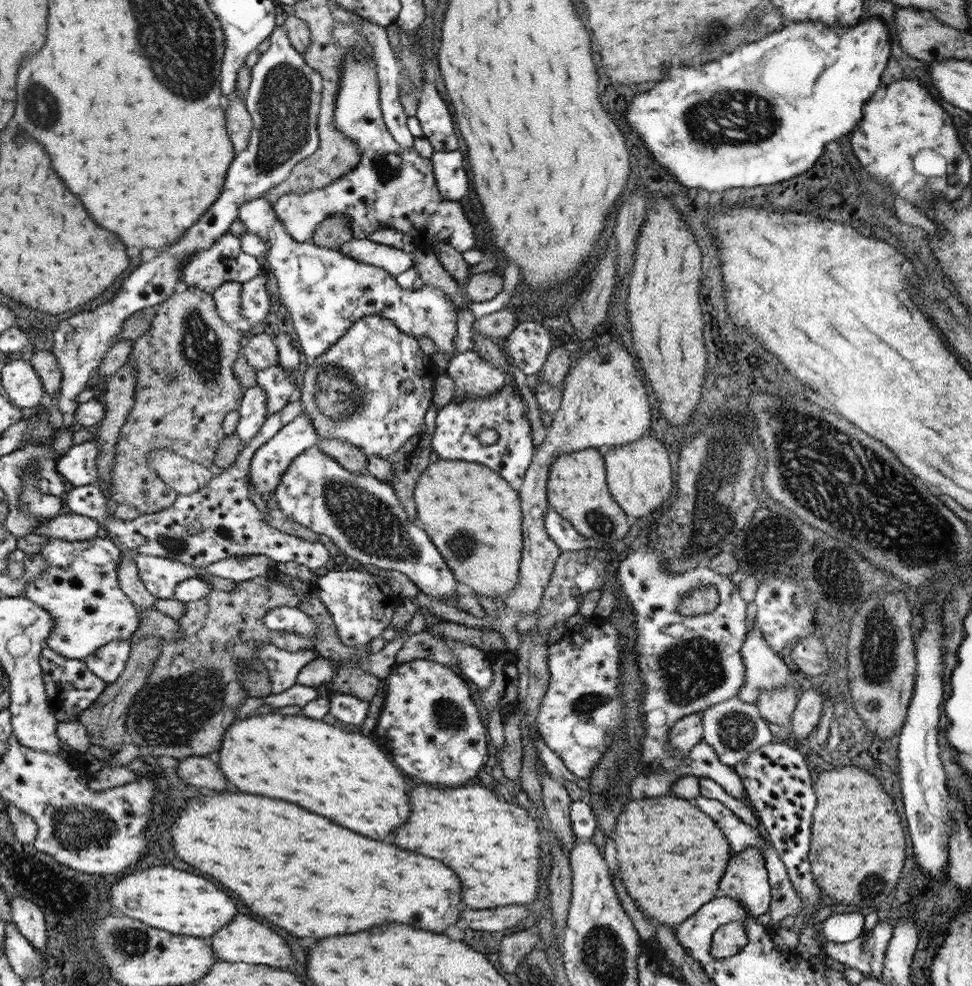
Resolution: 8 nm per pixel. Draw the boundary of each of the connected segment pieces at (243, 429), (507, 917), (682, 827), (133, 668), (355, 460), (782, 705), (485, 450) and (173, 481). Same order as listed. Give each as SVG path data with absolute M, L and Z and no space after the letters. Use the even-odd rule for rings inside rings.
M258 385L246 389L245 398L241 399L241 406L237 408L237 411L239 412L239 423L234 433L246 444L258 434L269 415L266 391Z
M520 904L492 910L466 910L462 912L462 924L458 924L458 928L498 932L504 928L514 928L526 916L528 916L526 905Z
M672 794L654 798L630 800L625 806L626 812L618 816L618 824L613 830L616 850L618 850L618 866L620 878L628 890L628 894L642 906L650 918L664 925L680 925L690 916L701 910L720 893L720 882L725 876L732 854L732 845L714 822L691 800L676 797Z
M147 636L135 642L121 678L108 685L102 695L98 696L98 699L78 716L78 721L86 727L92 745L119 752L127 743L125 723L126 720L130 720L129 713L132 705L136 702L136 694L147 685L150 672L153 671L154 661L160 654L160 641L159 636Z
M322 437L318 438L317 447L328 456L334 457L350 472L363 473L367 470L367 456L349 442Z
M788 685L777 690L763 690L755 705L761 709L766 720L786 728L791 726L791 716L797 709L796 686Z
M512 383L505 384L498 392L485 397L476 397L476 404L445 404L438 407L436 416L436 426L431 437L431 448L442 460L465 460L468 462L483 464L497 472L504 480L518 485L526 474L526 469L531 463L534 451L534 442L532 441L532 432L530 421L525 412L527 412L526 403L523 401L516 385ZM481 428L491 428L496 431L497 441L490 446L484 446L477 437L477 432Z
M154 449L149 456L152 471L157 473L169 489L186 496L204 488L213 477L208 467L201 466L170 449Z

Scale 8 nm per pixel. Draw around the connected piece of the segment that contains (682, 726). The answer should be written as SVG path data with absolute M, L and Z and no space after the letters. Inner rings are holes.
M700 713L690 714L681 718L670 729L669 743L671 747L683 755L688 755L693 746L702 740L703 722Z

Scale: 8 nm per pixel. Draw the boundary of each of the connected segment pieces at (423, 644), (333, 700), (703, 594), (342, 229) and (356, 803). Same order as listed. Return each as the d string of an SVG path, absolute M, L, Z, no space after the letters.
M425 630L413 634L396 655L397 663L416 659L437 660L447 667L458 665L452 649L442 639L433 637Z
M333 692L329 698L329 713L344 724L352 724L352 726L360 728L366 720L369 703L352 693Z
M712 584L681 593L677 612L682 616L700 616L714 612L720 602L719 592Z
M341 214L330 216L322 221L313 235L311 242L322 248L339 250L342 243L353 239L353 226L350 221Z
M280 714L238 720L218 754L230 784L242 792L302 804L374 840L390 836L410 816L406 778L394 762L368 736L348 734L320 720Z

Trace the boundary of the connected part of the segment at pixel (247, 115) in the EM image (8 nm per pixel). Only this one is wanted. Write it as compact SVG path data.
M240 93L229 95L226 106L226 124L230 124L230 138L233 139L235 153L240 153L249 147L253 130L251 113L245 107L244 97Z

